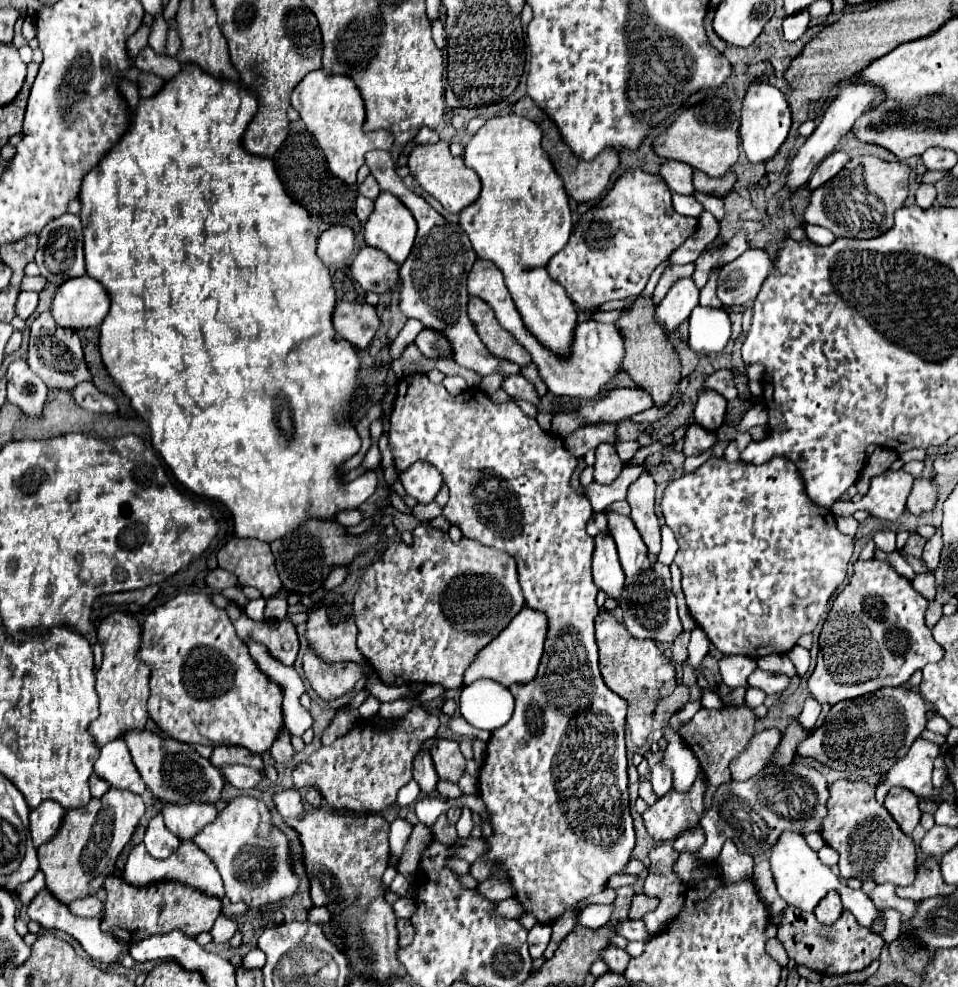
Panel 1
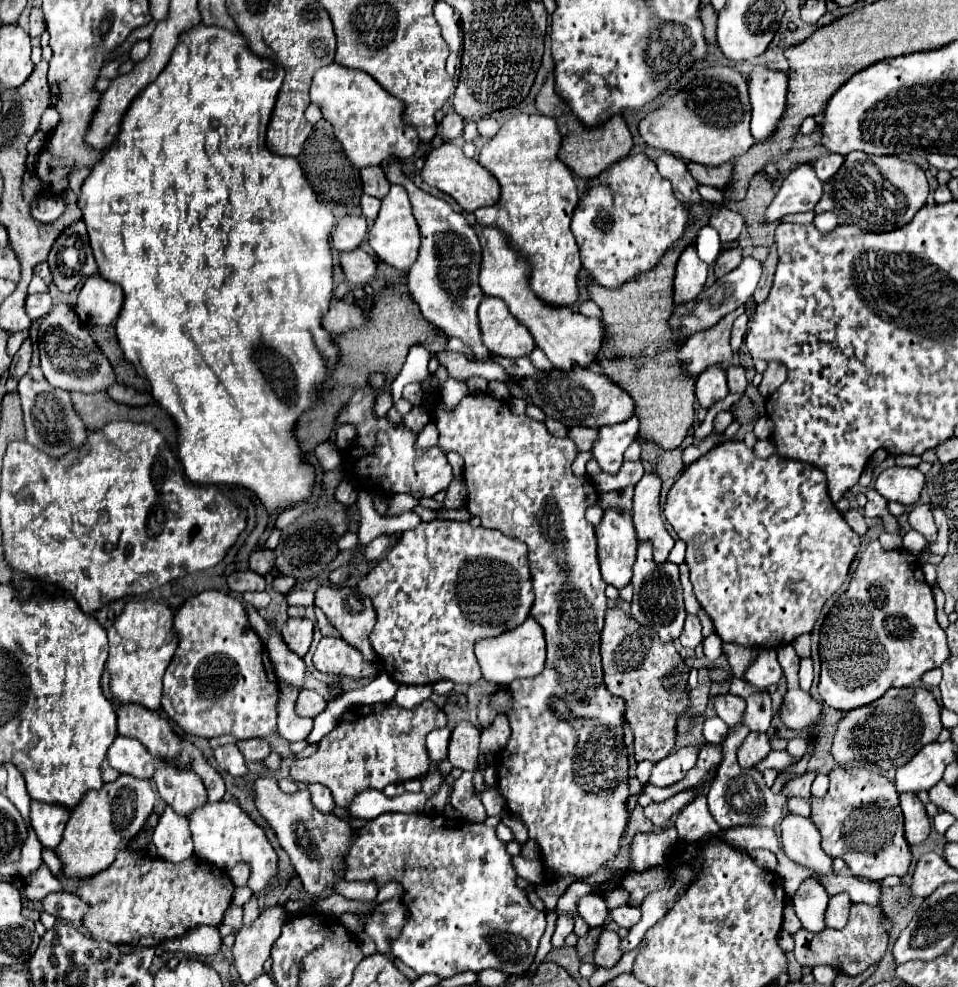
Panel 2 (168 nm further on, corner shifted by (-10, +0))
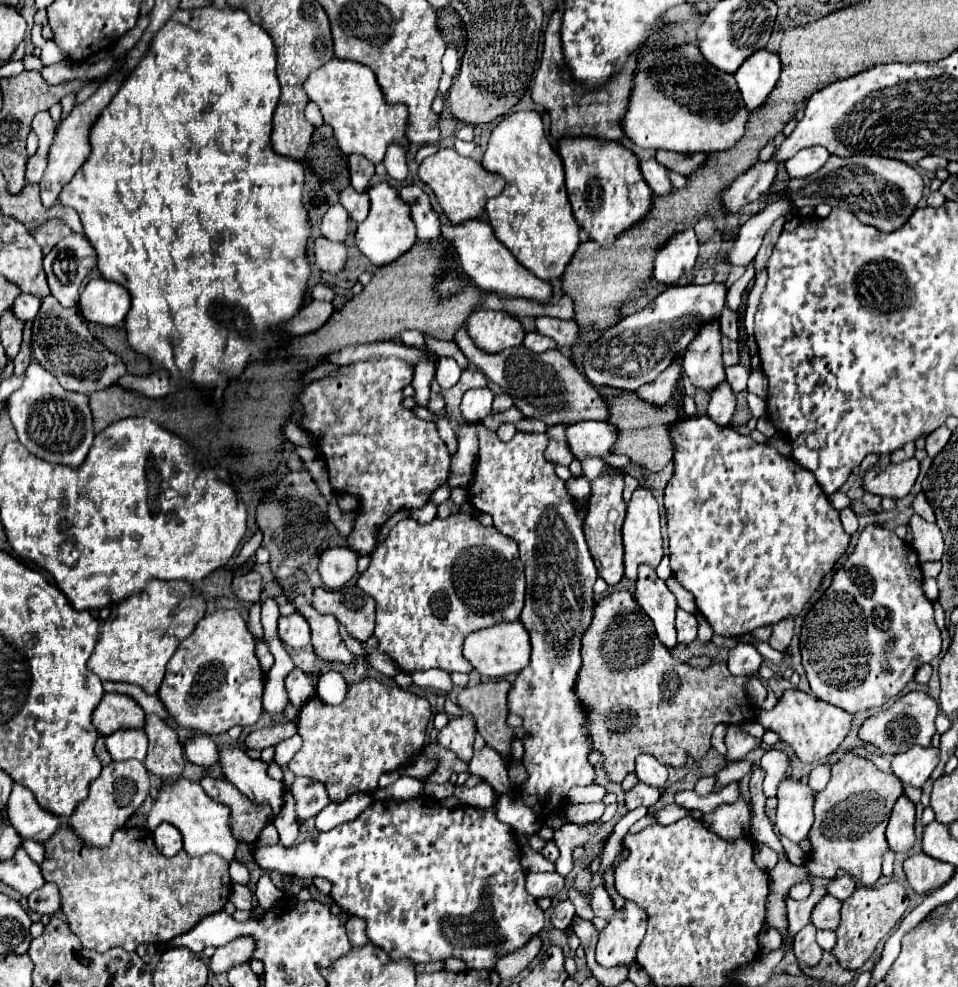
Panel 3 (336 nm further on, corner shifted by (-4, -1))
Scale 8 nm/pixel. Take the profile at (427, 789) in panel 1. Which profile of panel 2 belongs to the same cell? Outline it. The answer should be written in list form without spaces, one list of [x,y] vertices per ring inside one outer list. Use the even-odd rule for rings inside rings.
[[[449,727],[443,729],[435,729],[427,735],[427,749],[429,749],[429,757],[431,761],[439,763],[445,755],[447,755],[447,743],[449,743]]]

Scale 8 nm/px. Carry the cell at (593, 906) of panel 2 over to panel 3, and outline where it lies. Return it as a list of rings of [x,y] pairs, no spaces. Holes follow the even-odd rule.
[[[537,872],[537,874],[527,874],[527,890],[535,898],[551,898],[565,888],[565,878],[557,872]]]

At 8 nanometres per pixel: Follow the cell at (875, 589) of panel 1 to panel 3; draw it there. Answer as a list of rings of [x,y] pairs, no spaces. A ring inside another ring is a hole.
[[[865,526],[853,554],[805,616],[801,654],[813,694],[849,714],[883,706],[913,680],[921,664],[941,654],[941,634],[923,592],[919,558],[893,530]]]

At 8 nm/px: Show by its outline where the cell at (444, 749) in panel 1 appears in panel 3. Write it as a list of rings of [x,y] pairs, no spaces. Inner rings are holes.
[[[455,718],[451,720],[437,736],[439,746],[453,750],[459,760],[465,764],[473,758],[473,740],[475,740],[475,724],[467,718]]]

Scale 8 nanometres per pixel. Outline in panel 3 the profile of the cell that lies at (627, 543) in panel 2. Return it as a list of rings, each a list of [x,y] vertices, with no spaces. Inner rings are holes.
[[[601,476],[591,482],[591,498],[589,498],[589,512],[583,522],[583,532],[587,538],[589,552],[595,560],[599,576],[609,584],[615,586],[623,578],[623,540],[621,540],[621,526],[625,520],[627,504],[623,502],[623,476]]]

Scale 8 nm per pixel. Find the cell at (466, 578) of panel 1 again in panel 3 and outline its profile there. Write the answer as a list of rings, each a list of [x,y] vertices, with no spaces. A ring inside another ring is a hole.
[[[453,514],[445,520],[435,518],[429,524],[417,524],[411,518],[401,520],[391,528],[383,544],[373,550],[371,564],[359,576],[357,586],[377,604],[377,624],[373,630],[377,648],[385,652],[403,674],[431,668],[469,674],[473,666],[461,652],[463,640],[481,628],[519,620],[525,600],[525,574],[517,542],[493,526],[481,526],[477,518],[469,514]]]

